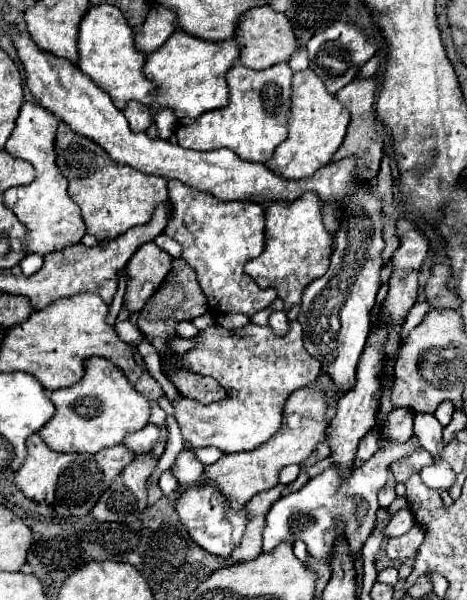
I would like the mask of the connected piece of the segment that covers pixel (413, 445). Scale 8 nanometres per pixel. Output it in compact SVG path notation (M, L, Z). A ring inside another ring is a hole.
M416 435L410 437L410 441L406 443L396 443L396 441L388 441L388 445L380 451L376 451L368 461L364 461L362 465L352 465L348 475L344 477L344 469L338 467L330 467L324 473L316 475L314 479L310 479L300 491L290 493L282 499L278 499L268 515L266 515L266 527L264 527L264 551L272 551L274 547L280 545L280 541L304 541L308 547L308 553L324 563L332 563L332 555L334 555L334 545L336 539L342 537L350 547L350 557L354 559L354 563L360 559L360 549L366 543L366 539L370 537L374 523L376 523L376 509L378 499L376 493L386 485L388 473L390 473L390 465L394 461L400 461L404 457L410 457L412 451L420 449L420 441L416 439ZM354 497L362 497L366 499L366 503L370 503L370 511L366 515L366 519L362 521L360 529L356 527L356 521L352 519L352 509L354 509ZM336 525L344 525L344 529L336 529Z

